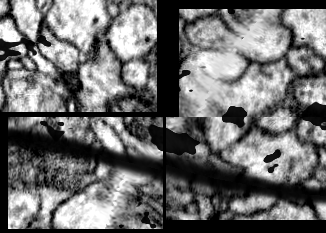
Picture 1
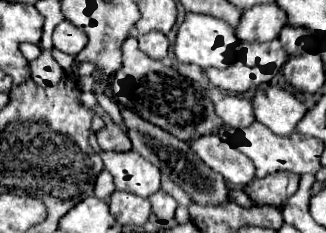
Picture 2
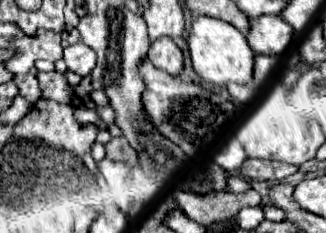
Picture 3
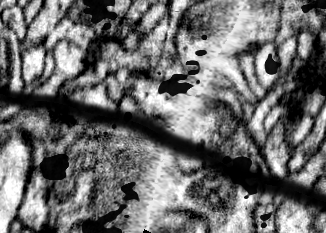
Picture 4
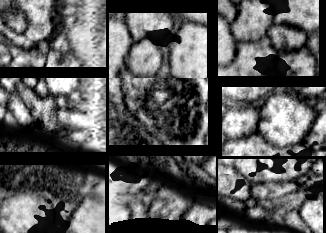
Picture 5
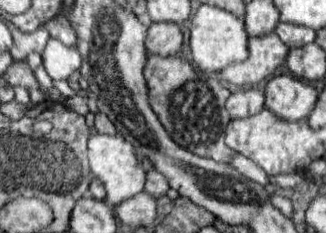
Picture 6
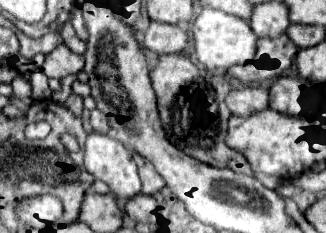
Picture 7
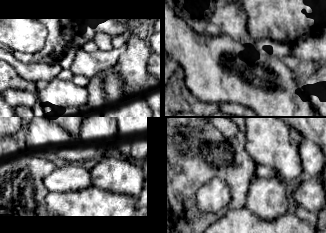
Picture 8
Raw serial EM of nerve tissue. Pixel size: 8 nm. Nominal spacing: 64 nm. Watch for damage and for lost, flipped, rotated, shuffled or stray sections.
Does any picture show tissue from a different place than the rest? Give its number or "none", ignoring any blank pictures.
4

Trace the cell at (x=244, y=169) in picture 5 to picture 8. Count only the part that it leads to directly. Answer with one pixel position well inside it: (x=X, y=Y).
(x=288, y=7)

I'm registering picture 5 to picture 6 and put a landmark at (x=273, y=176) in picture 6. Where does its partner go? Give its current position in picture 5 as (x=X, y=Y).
(x=262, y=188)

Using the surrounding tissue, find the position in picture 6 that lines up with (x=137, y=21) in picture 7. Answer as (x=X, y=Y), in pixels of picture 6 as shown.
(x=140, y=20)

